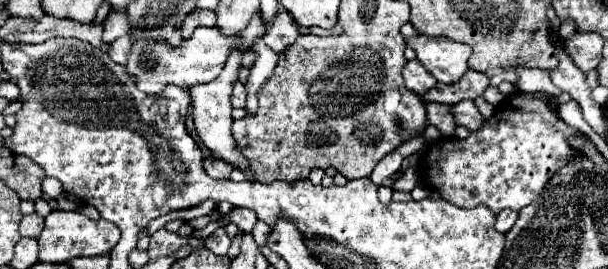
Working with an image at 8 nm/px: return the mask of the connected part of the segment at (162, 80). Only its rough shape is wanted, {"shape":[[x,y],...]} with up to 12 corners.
{"shape":[[197,27],[179,47],[131,39],[125,69],[147,95],[213,81],[239,37]]}

